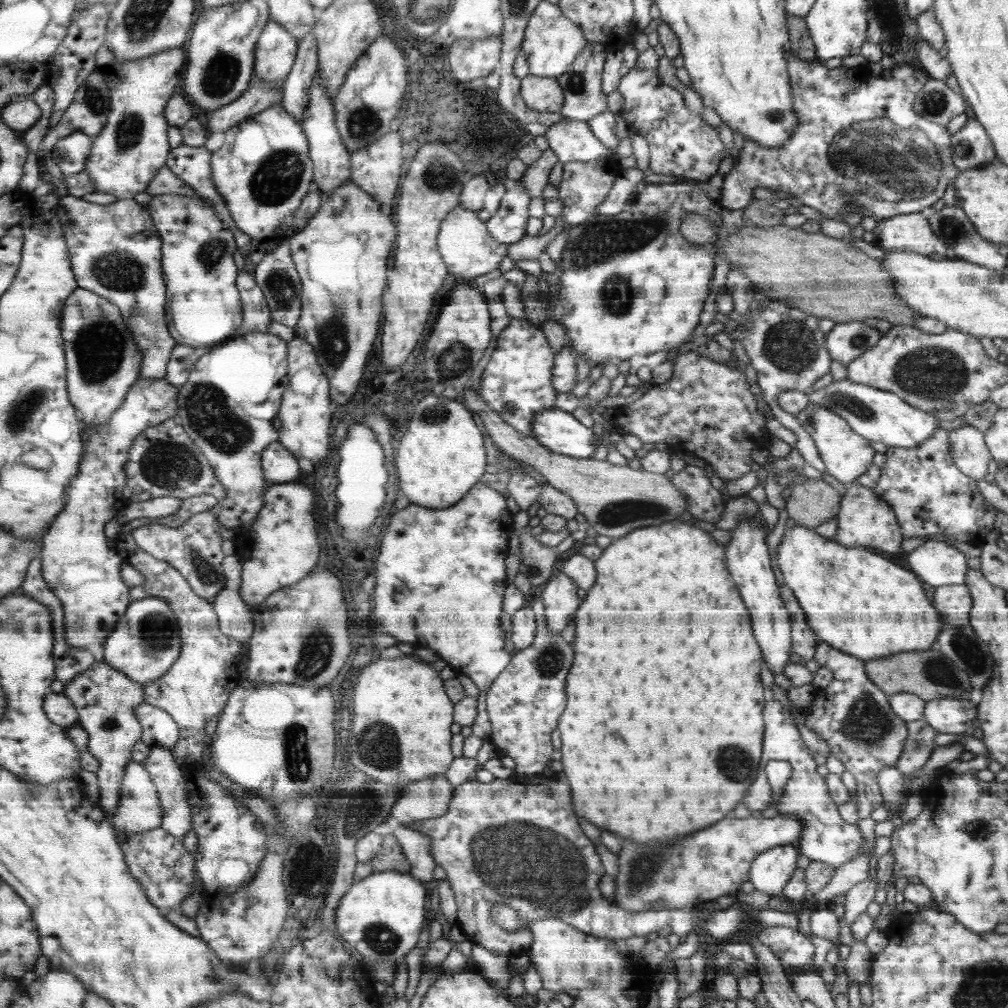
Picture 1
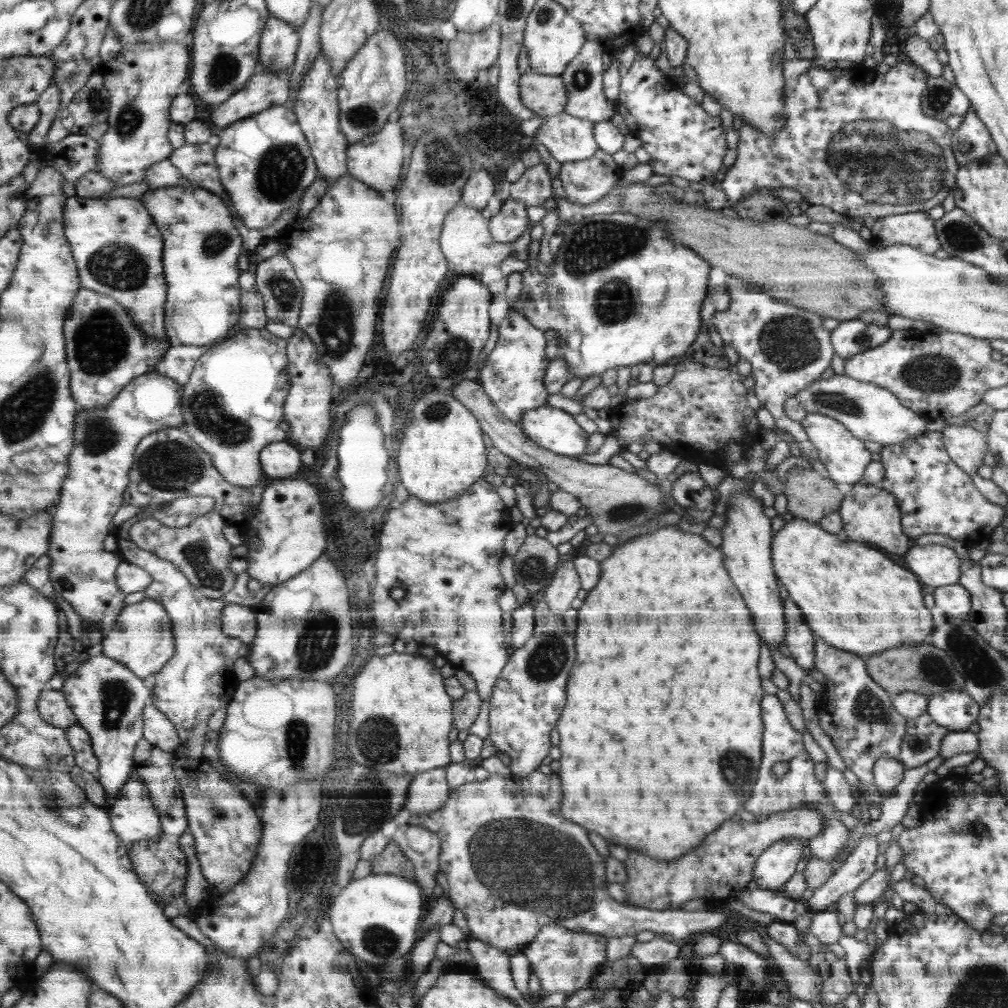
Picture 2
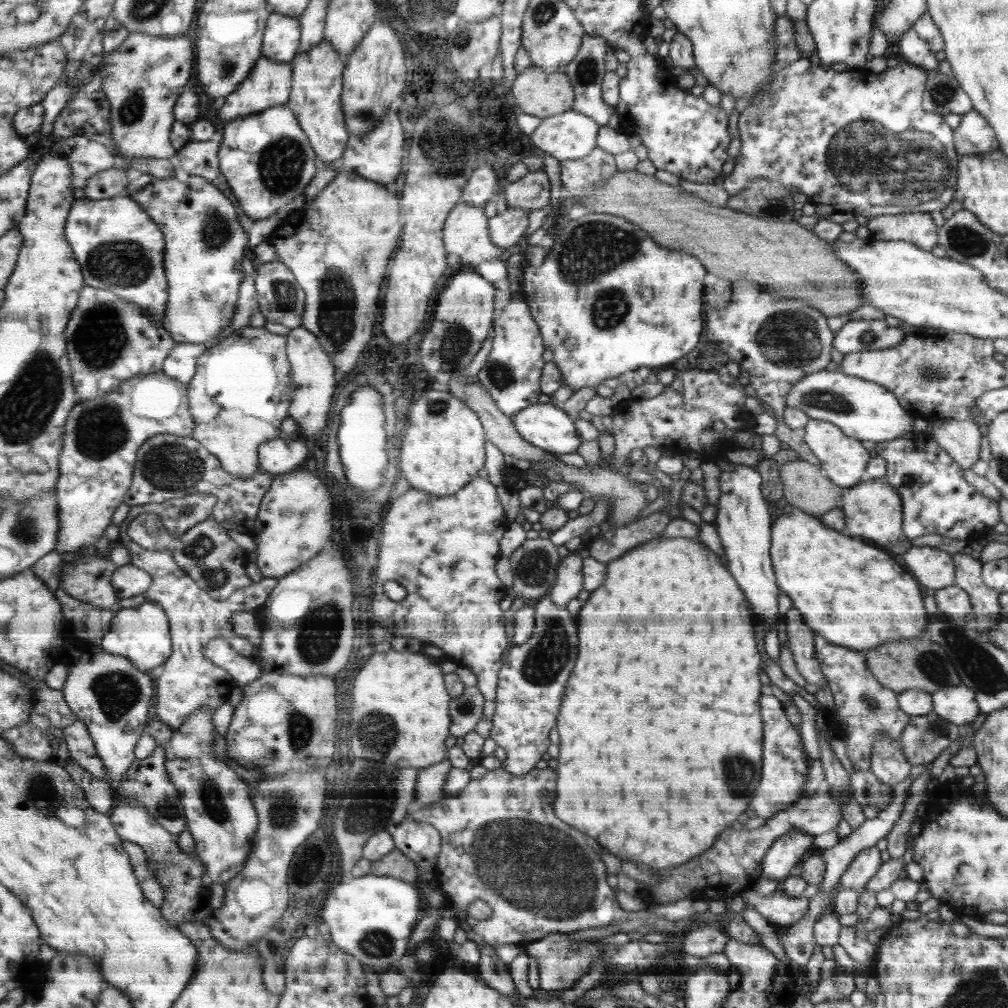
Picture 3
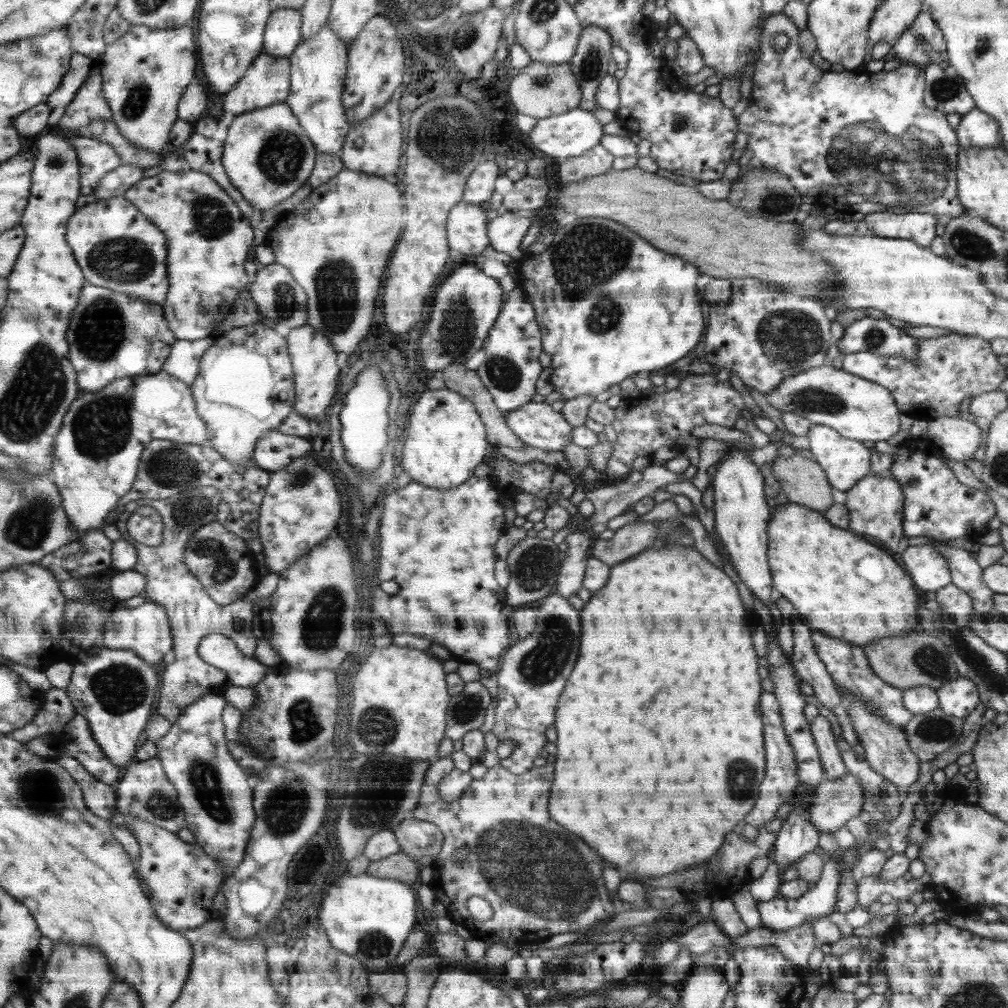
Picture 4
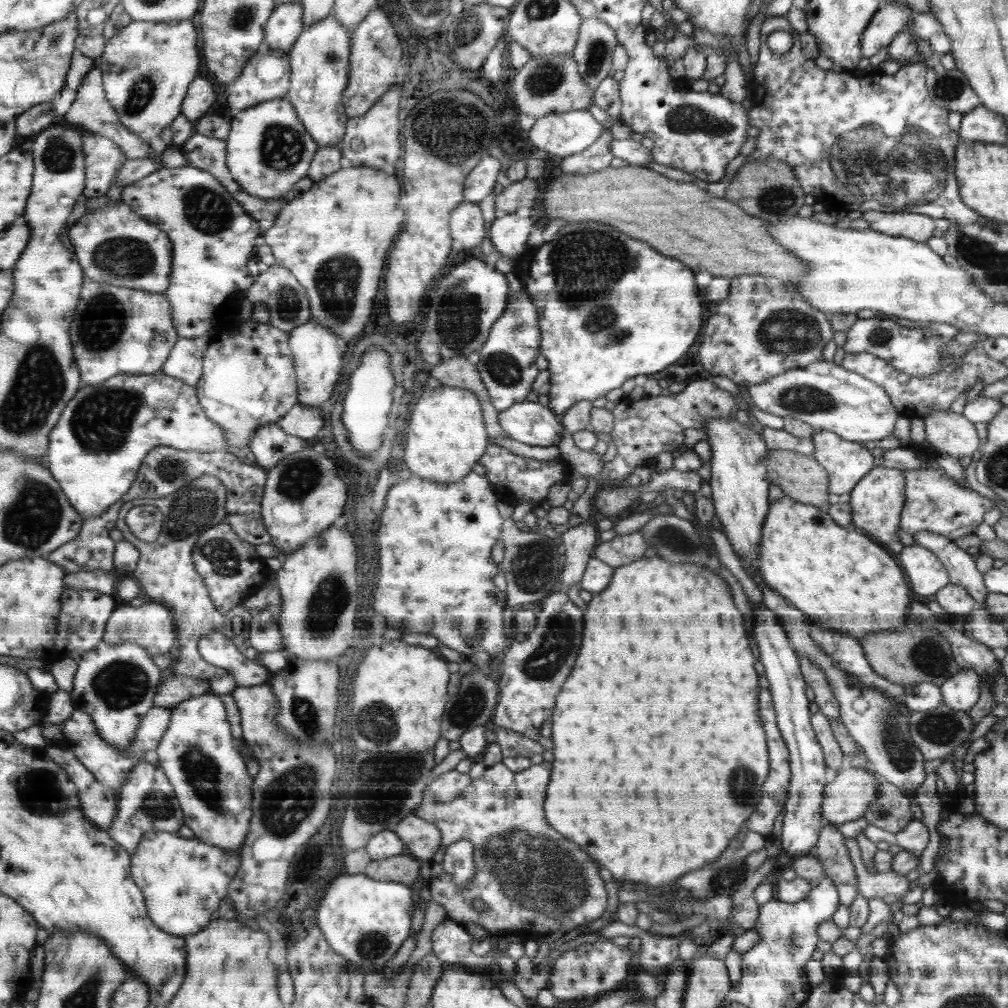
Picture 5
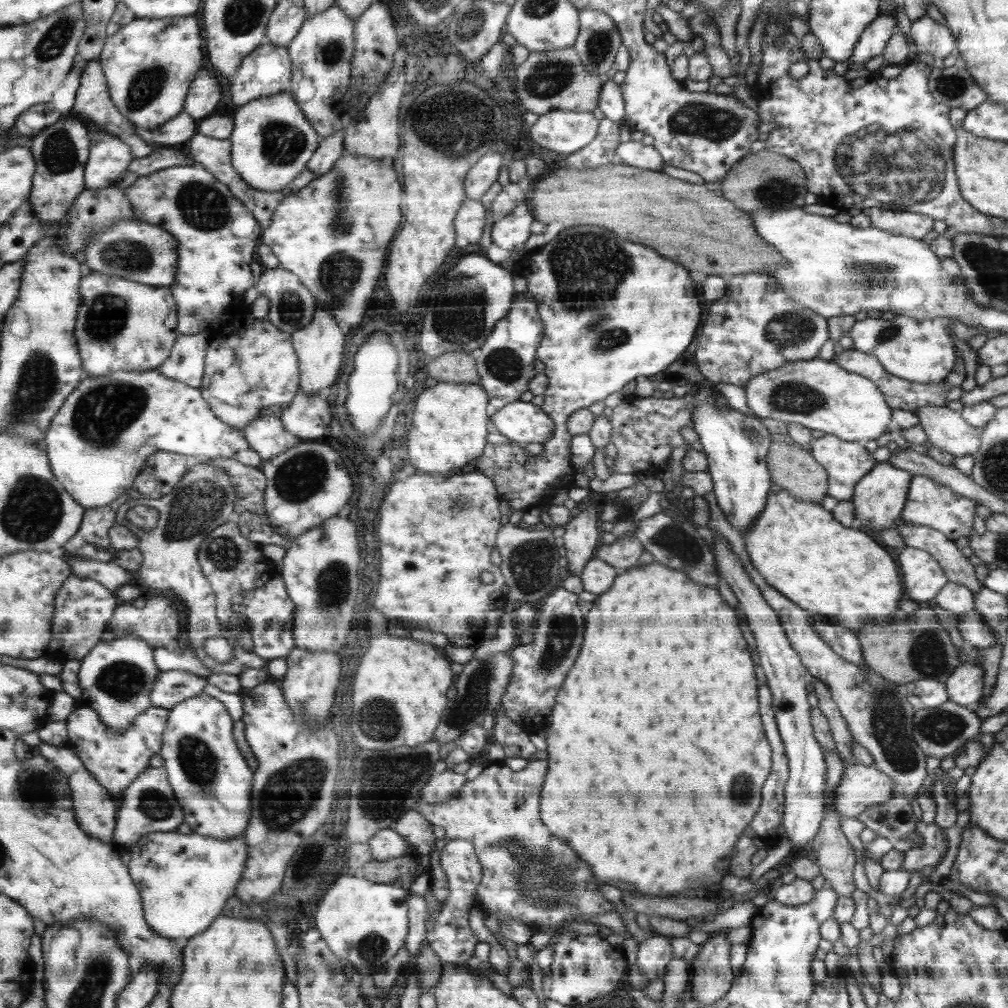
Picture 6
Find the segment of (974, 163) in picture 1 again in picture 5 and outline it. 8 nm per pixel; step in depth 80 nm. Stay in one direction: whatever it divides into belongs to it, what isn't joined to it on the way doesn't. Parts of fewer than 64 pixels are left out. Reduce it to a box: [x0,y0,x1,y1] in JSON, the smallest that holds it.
[957,105,1007,144]

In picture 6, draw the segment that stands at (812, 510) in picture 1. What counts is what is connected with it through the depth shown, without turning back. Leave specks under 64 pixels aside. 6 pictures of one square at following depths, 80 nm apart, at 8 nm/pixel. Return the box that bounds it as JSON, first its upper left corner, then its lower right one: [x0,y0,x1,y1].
[767,442,828,502]

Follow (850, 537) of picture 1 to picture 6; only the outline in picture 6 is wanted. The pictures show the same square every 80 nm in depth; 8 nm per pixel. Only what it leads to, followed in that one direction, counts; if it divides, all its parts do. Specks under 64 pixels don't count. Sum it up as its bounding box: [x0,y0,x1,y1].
[852,462,913,532]

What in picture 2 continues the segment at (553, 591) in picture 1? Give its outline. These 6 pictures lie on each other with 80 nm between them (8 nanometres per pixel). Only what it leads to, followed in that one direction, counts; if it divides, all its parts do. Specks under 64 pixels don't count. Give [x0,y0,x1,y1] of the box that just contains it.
[542,557,580,614]

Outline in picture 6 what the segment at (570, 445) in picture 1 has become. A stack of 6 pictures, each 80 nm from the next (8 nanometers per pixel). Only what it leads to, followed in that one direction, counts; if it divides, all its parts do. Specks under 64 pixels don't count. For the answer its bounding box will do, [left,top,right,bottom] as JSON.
[491,401,555,445]

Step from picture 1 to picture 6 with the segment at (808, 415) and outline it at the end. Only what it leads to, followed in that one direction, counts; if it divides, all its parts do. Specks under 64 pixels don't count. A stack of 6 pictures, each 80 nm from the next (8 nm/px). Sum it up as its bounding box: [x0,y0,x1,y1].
[810,434,874,501]

